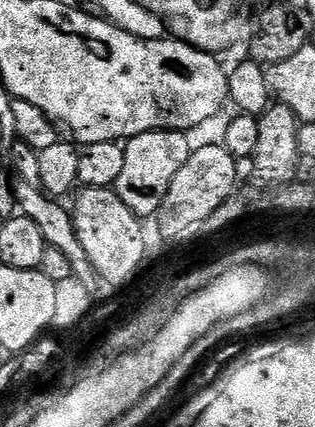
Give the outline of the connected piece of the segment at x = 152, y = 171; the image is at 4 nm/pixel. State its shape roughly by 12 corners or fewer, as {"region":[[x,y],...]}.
{"region":[[182,130],[124,144],[113,190],[139,218],[162,207],[191,150]]}

